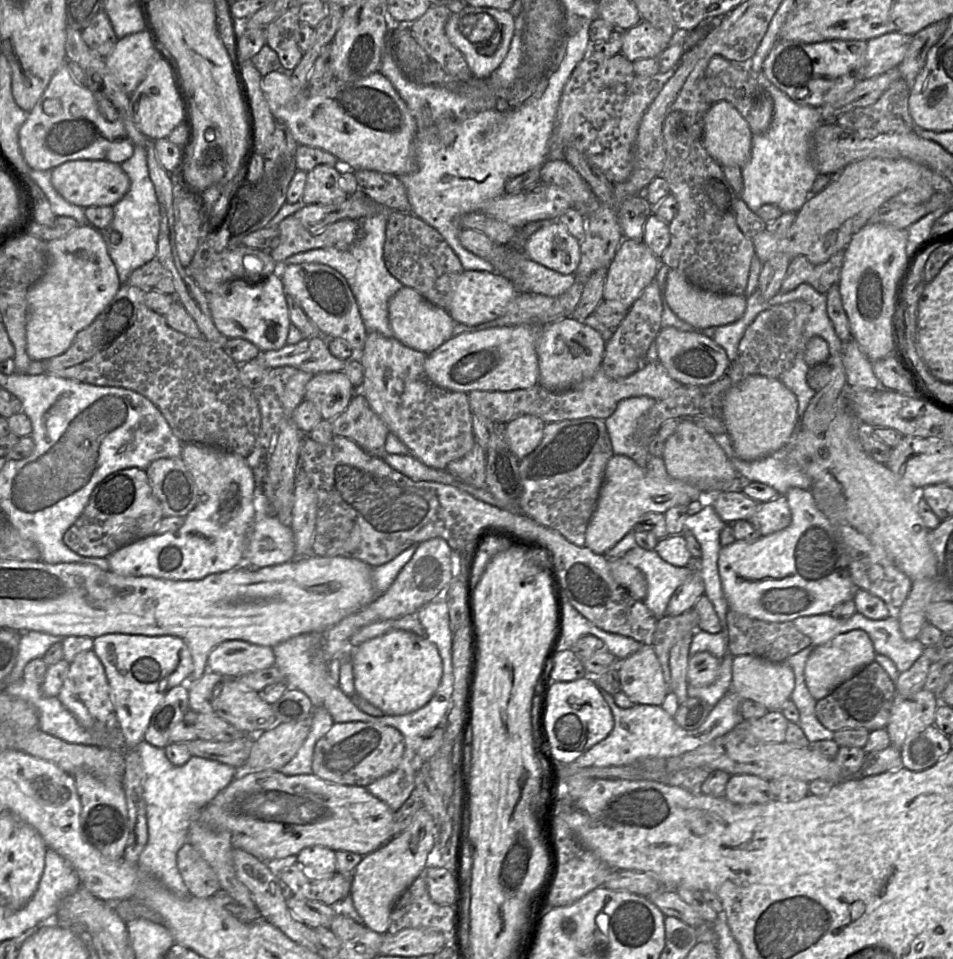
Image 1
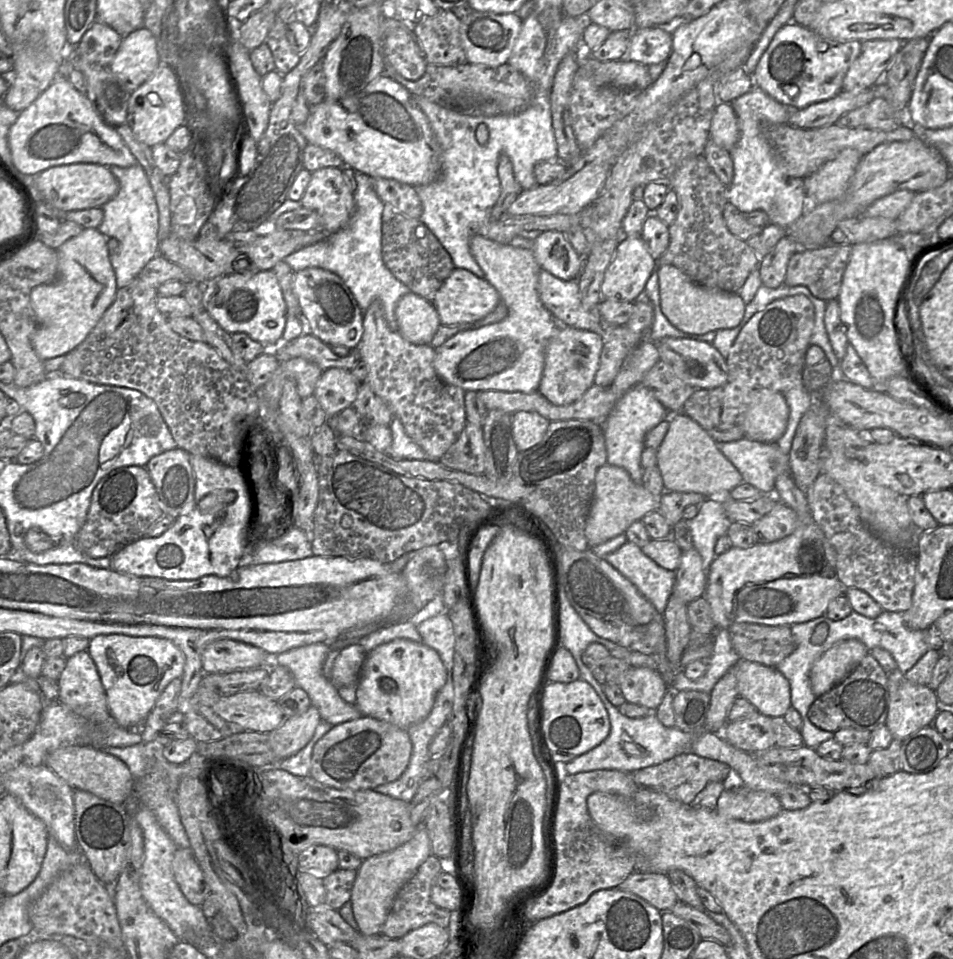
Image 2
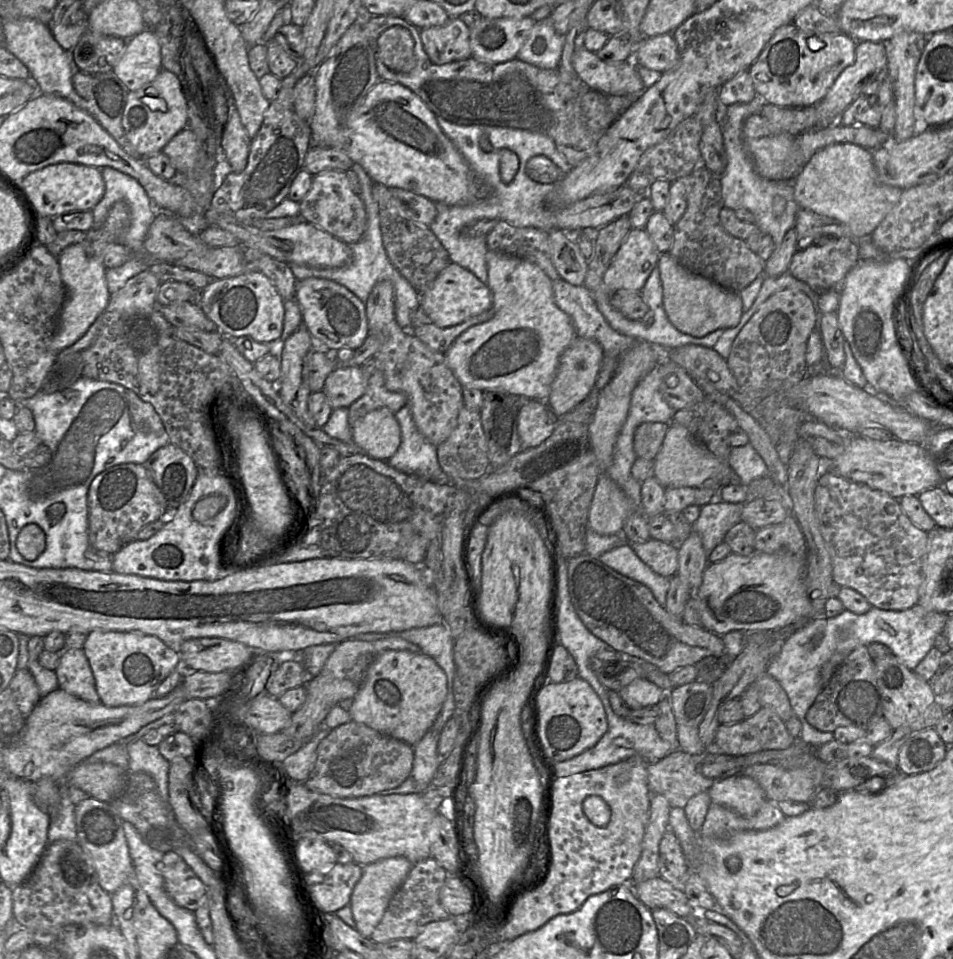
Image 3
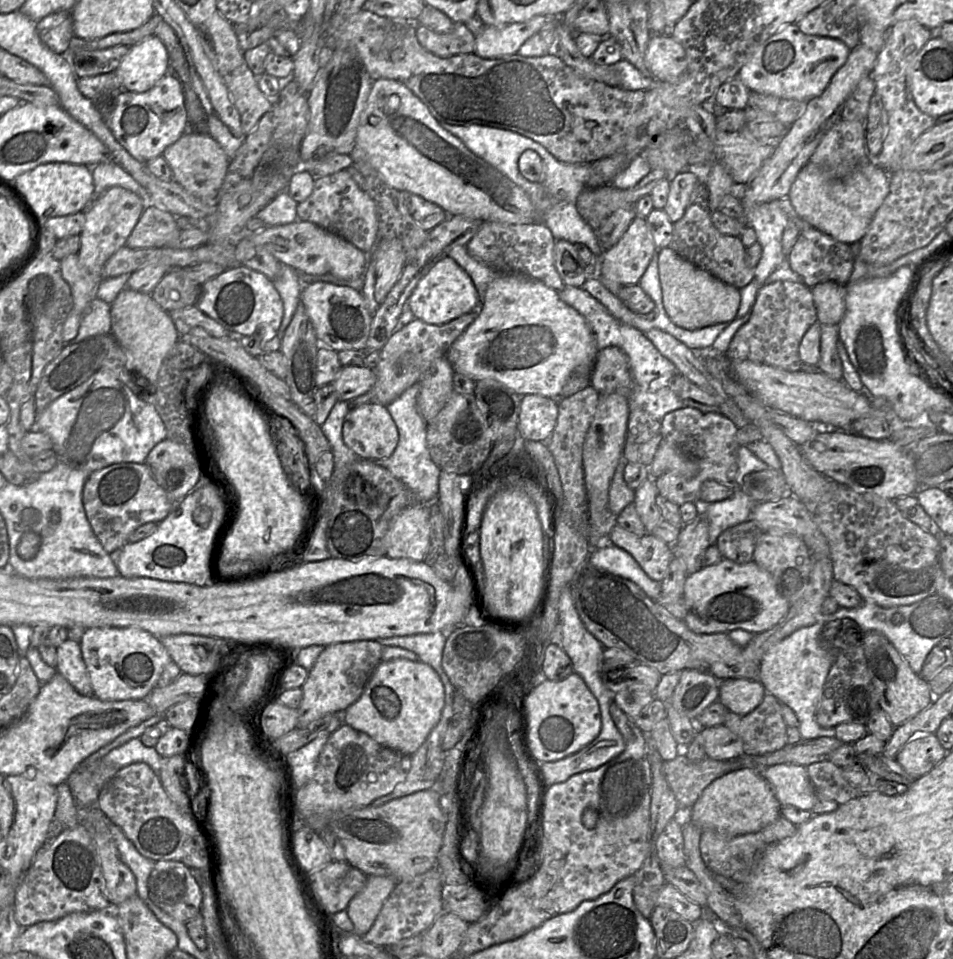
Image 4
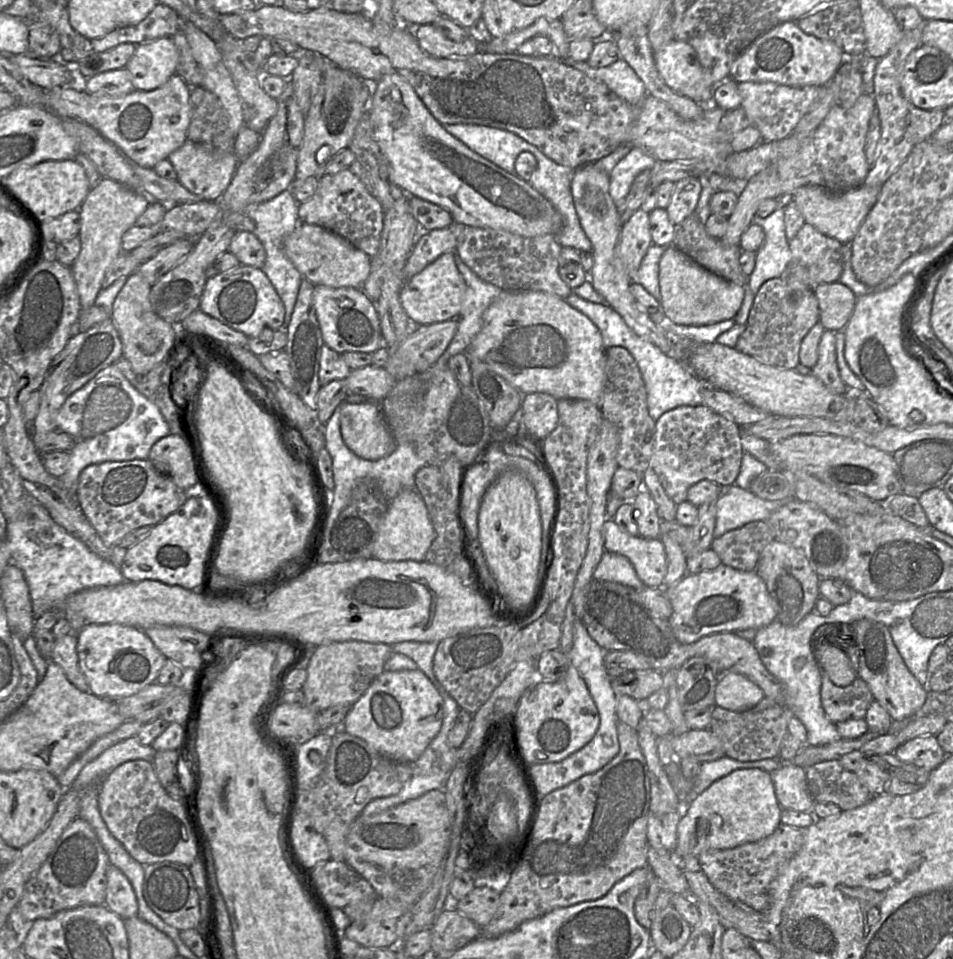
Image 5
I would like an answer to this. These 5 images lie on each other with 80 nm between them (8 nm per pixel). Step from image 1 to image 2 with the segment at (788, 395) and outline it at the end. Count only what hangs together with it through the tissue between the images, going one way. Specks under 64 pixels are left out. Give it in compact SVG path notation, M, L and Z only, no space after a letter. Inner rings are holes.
M759 390L758 402L743 419L745 438L761 443L776 443L785 433L790 410L784 395L771 390Z

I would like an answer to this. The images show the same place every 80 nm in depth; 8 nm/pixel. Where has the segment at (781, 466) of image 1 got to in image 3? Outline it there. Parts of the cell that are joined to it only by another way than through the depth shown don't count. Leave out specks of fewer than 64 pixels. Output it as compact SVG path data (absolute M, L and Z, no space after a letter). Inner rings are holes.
M751 443L730 449L729 464L739 478L739 483L748 486L759 477L770 475L769 469Z

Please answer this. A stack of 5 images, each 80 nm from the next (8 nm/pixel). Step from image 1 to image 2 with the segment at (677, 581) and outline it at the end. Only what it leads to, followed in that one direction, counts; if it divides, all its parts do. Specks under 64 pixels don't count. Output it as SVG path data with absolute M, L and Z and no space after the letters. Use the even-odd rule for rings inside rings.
M632 542L624 543L604 559L632 582L659 613L664 614L676 571L660 567Z

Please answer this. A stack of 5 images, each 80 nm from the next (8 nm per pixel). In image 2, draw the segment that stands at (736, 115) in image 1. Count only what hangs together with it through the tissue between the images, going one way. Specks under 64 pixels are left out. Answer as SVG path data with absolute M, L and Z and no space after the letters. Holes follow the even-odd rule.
M719 102L711 121L710 140L730 151L739 139L738 120L731 103Z

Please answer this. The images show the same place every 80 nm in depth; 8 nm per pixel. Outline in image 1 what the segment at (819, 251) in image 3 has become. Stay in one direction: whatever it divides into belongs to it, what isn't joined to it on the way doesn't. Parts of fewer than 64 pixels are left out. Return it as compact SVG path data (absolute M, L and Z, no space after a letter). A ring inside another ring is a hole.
M839 251L830 257L830 259L823 264L813 264L805 256L793 257L787 269L787 274L782 283L780 292L787 293L796 289L802 283L810 284L819 293L827 294L829 289L839 283L840 273L842 271L845 251Z

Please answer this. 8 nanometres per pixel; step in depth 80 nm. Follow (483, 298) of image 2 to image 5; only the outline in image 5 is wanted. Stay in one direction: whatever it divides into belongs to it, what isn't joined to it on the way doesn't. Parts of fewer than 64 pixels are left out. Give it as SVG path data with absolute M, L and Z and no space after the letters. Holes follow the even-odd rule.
M450 251L406 281L400 290L399 299L411 321L418 325L431 325L456 318L461 310L464 292L465 285L455 263L455 252Z

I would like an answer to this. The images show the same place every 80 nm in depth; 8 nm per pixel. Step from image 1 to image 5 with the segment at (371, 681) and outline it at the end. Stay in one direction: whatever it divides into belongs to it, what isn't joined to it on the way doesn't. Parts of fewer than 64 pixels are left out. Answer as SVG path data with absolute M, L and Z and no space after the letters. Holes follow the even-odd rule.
M420 669L384 670L352 705L342 727L384 756L414 763L439 733L443 718L444 699Z

